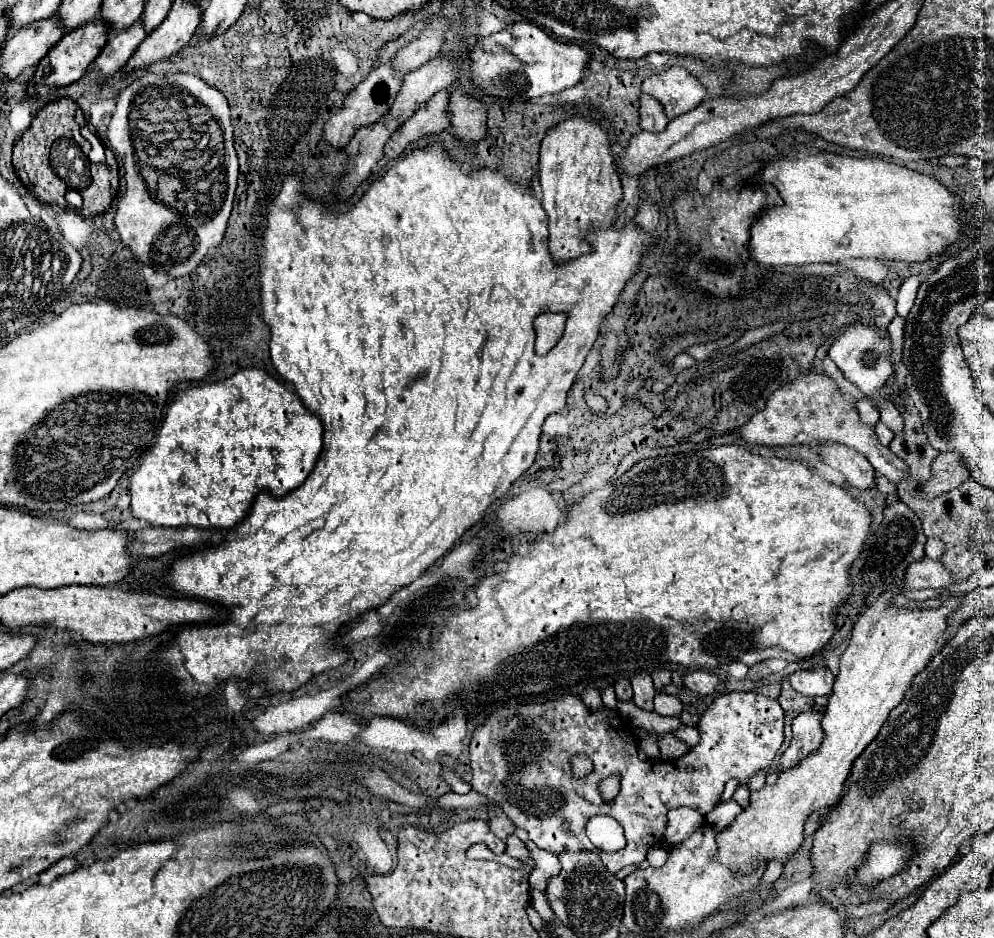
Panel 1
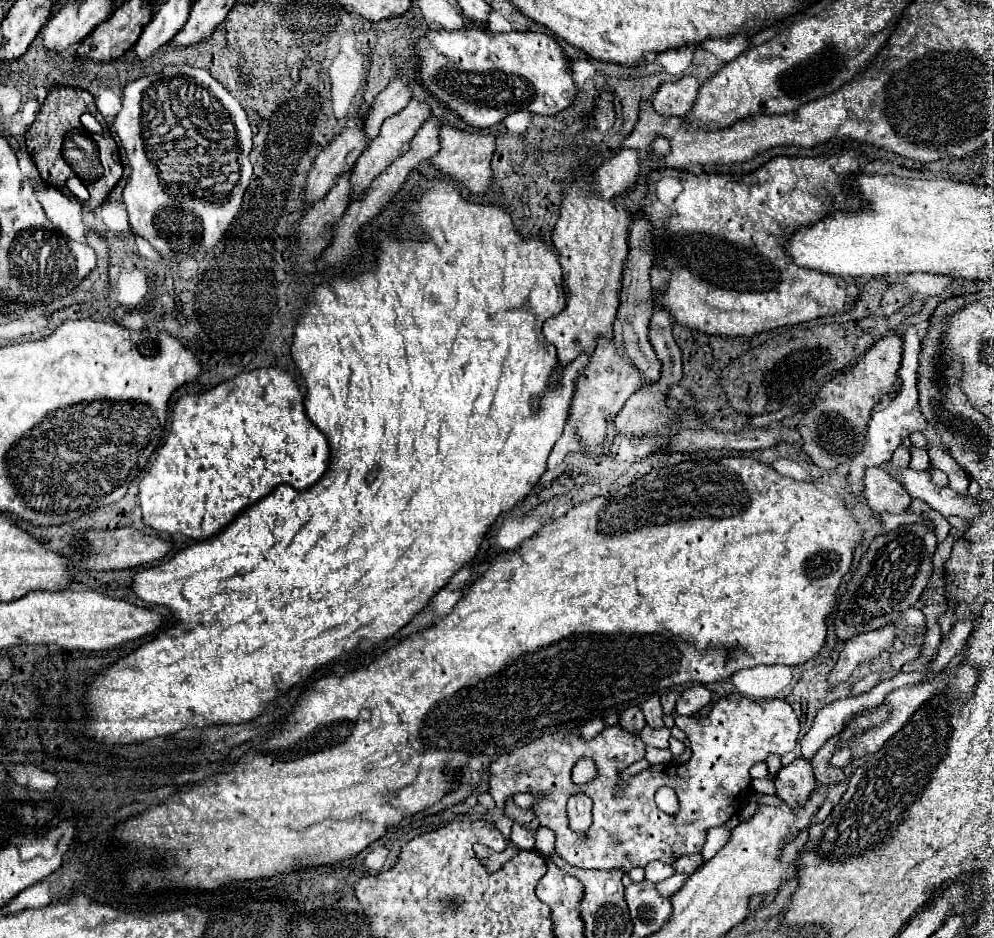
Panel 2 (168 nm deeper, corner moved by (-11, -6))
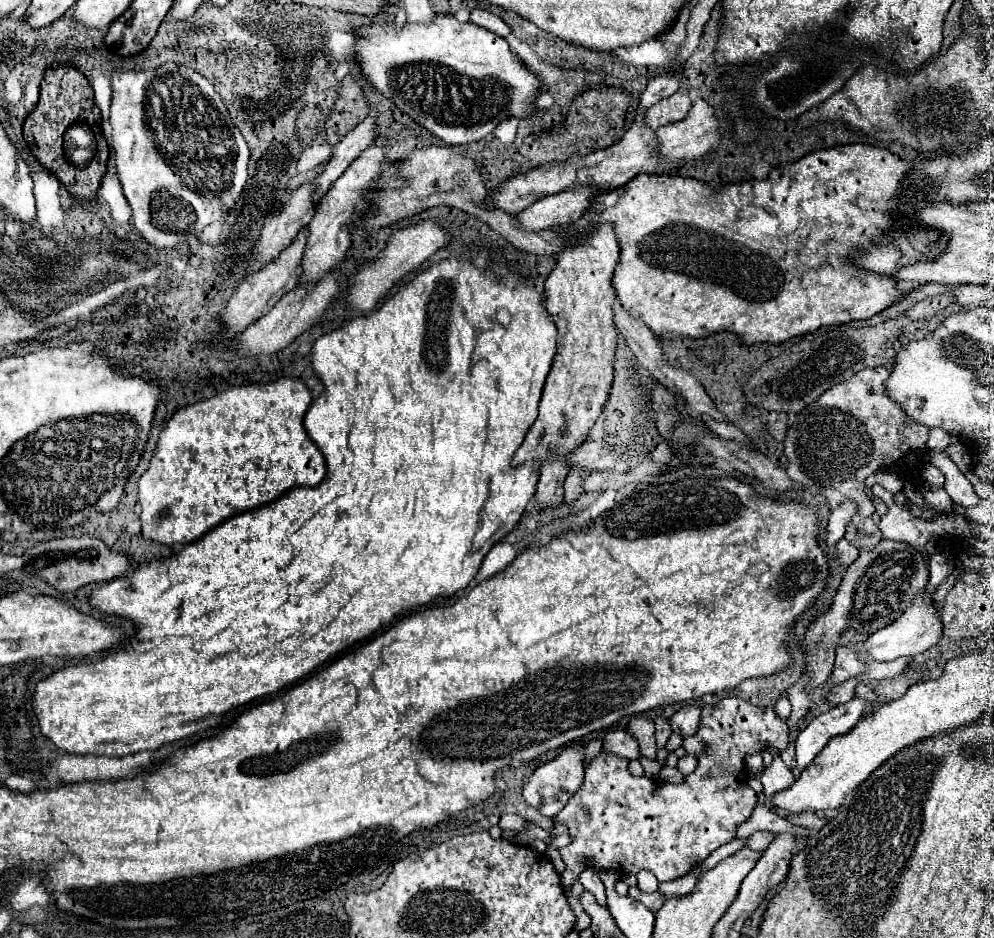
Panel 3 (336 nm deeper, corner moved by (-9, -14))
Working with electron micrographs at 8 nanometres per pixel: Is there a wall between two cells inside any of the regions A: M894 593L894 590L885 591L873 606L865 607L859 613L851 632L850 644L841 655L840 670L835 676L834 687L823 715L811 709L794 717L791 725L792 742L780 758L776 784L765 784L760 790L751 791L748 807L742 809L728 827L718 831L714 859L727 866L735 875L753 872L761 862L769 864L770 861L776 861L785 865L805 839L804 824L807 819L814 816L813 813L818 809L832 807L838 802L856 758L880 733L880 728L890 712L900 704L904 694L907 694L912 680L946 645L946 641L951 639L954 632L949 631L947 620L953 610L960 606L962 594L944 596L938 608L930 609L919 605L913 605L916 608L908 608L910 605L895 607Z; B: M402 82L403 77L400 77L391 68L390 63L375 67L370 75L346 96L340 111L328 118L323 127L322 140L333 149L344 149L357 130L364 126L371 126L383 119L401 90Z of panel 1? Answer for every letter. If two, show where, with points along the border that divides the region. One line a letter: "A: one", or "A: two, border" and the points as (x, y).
A: two, border (823, 715), (820, 721), (823, 736), (819, 745), (797, 764), (778, 773)
B: one

